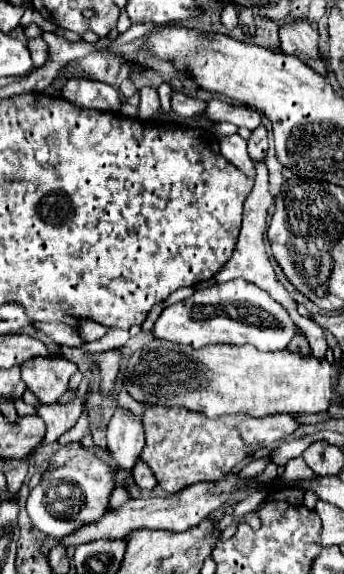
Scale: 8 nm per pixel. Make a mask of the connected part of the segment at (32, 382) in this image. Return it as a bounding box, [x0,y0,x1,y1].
[23,356,77,404]

